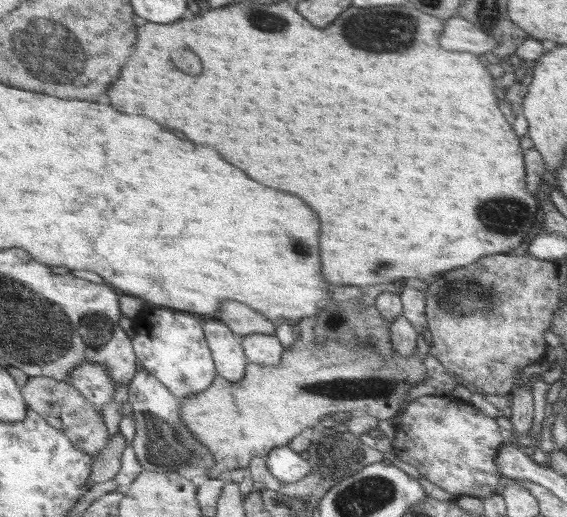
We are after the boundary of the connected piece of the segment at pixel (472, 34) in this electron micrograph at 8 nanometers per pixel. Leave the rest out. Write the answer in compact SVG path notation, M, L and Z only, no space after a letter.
M460 16L447 18L444 22L445 28L439 40L443 40L443 46L447 46L447 50L485 54L499 46L497 39L487 35L485 31L479 30L473 23Z

